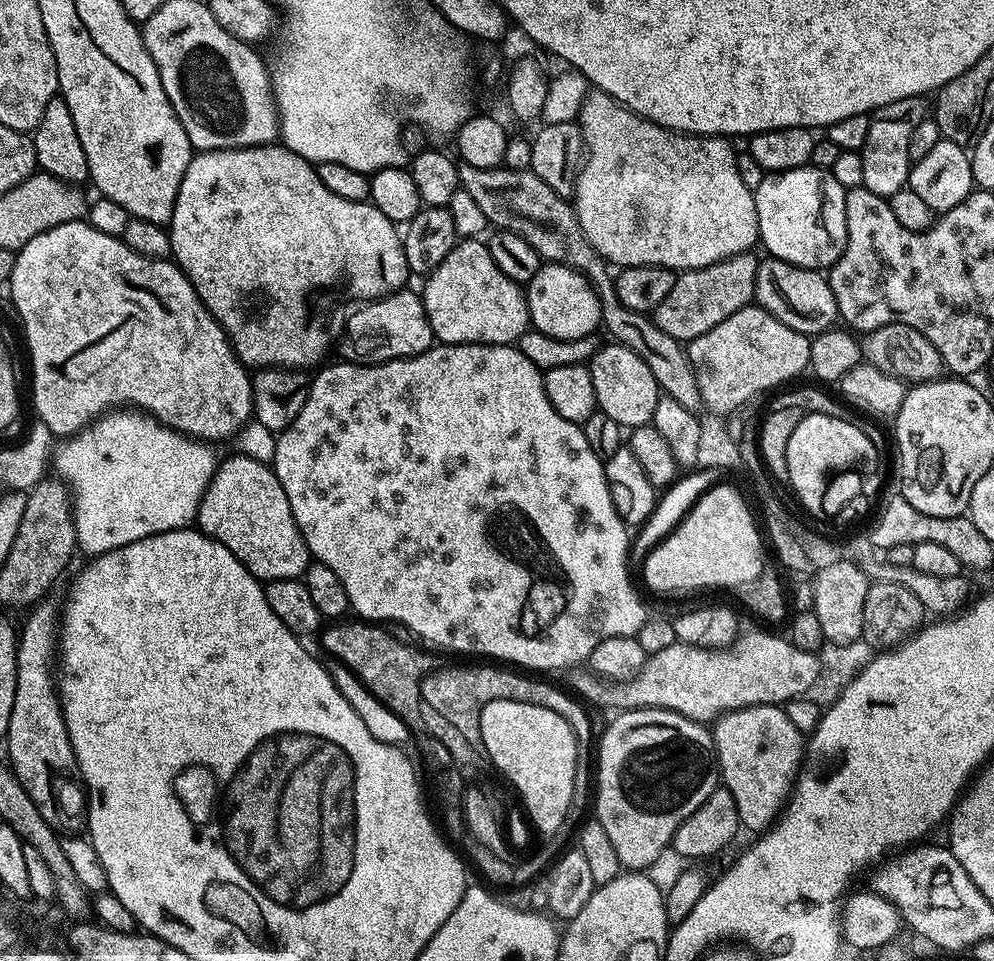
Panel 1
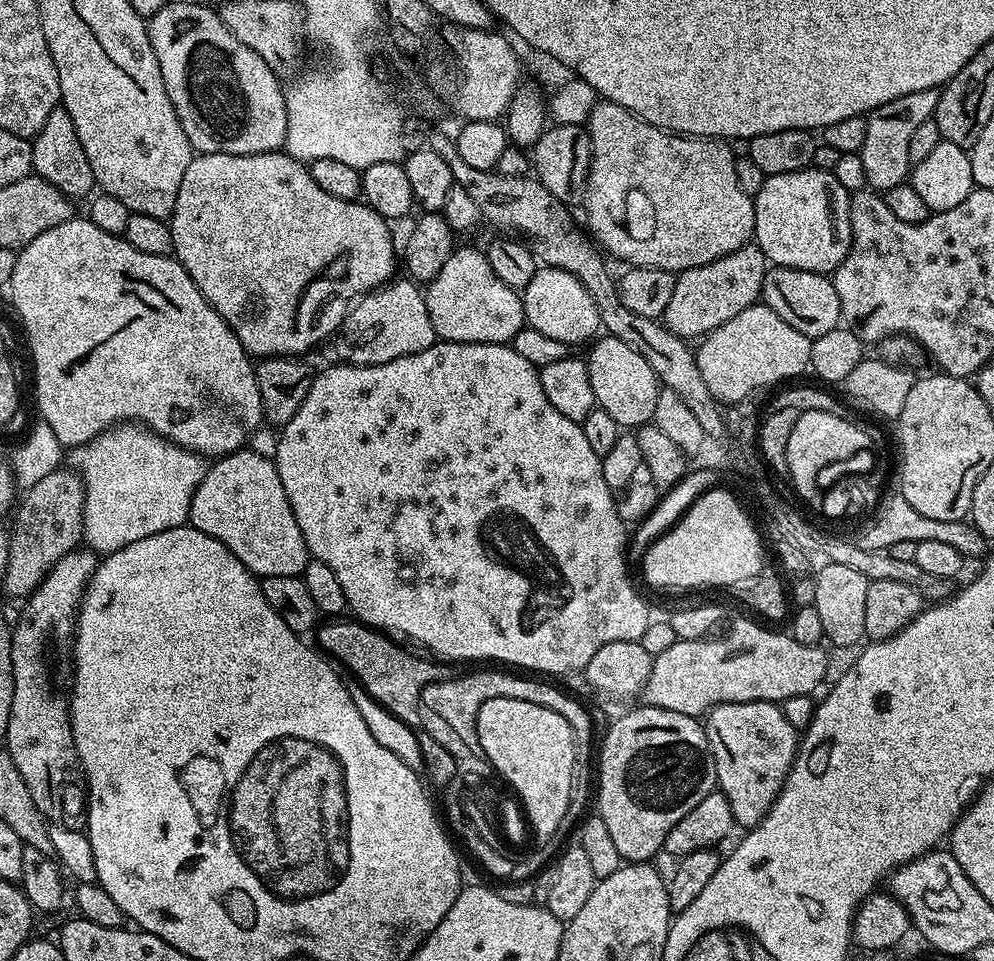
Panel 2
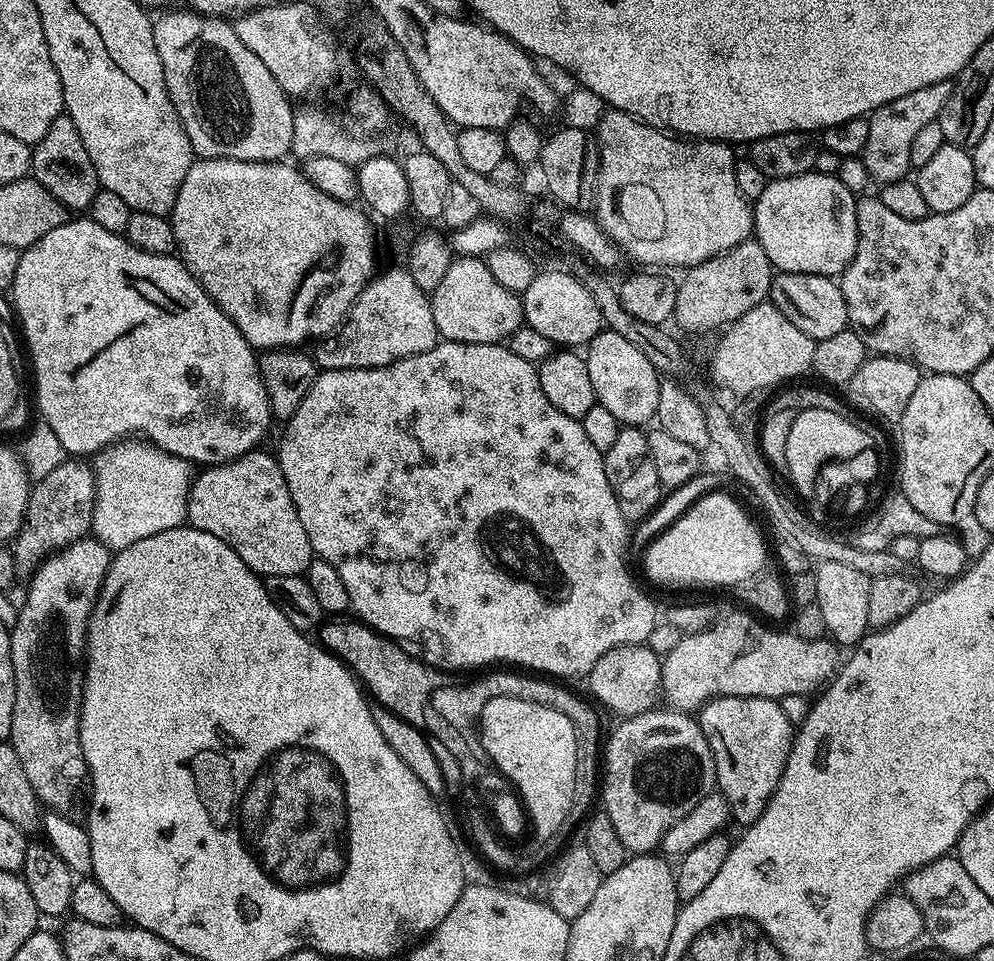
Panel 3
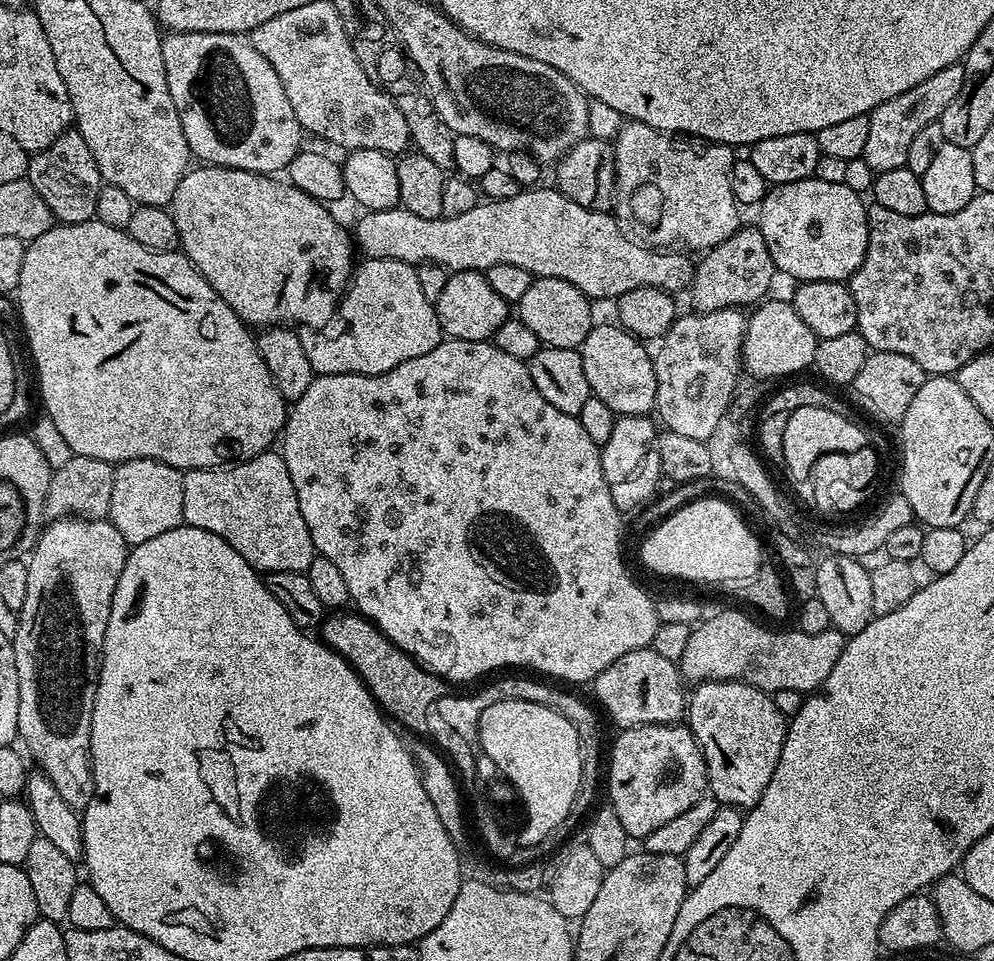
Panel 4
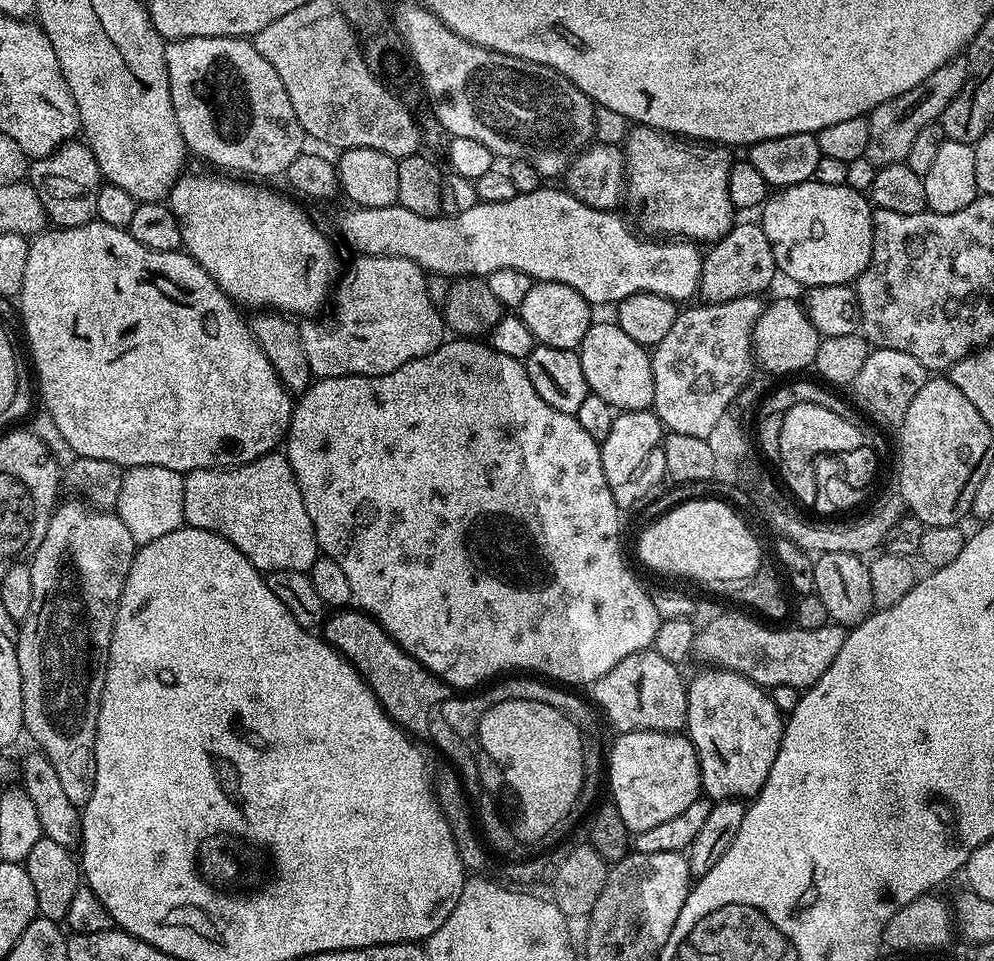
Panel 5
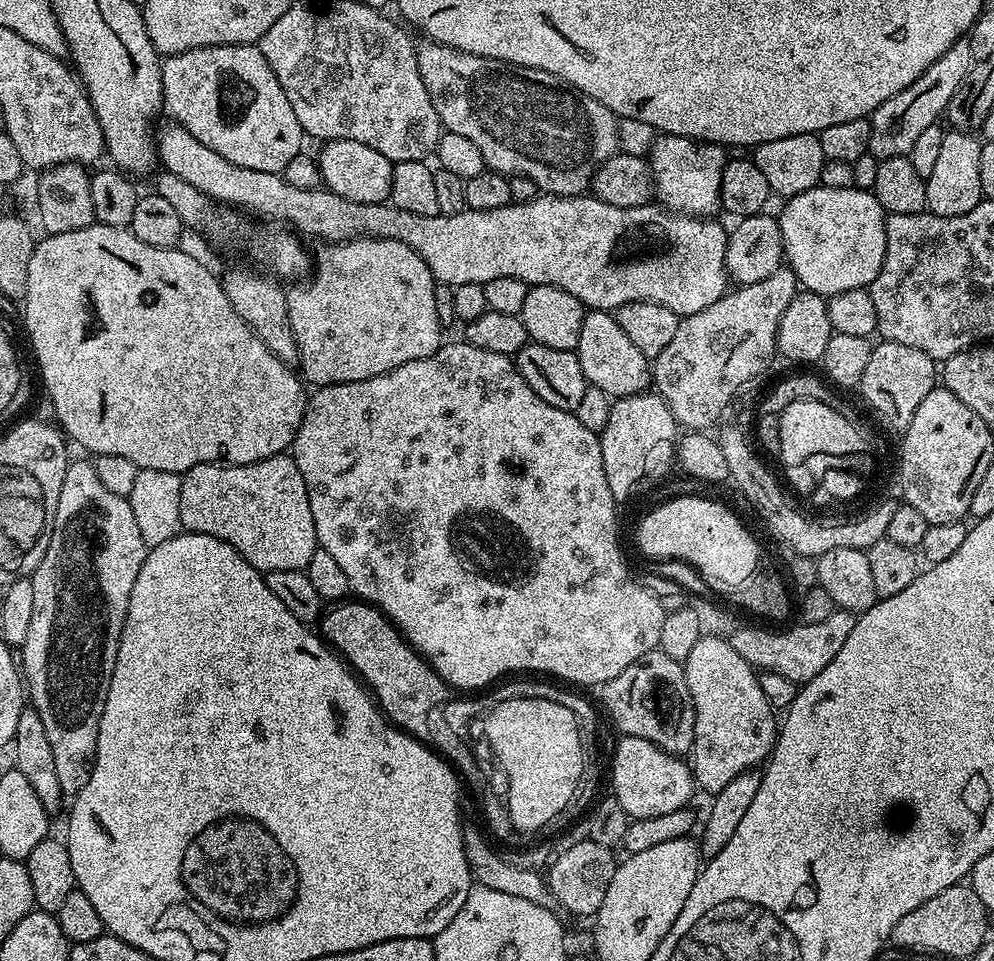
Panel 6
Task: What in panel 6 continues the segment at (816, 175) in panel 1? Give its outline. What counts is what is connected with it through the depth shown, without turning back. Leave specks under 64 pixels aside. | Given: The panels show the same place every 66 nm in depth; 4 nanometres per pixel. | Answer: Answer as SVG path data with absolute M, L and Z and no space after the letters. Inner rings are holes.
M817 186L797 196L787 197L783 204L784 209L778 212L778 223L784 260L787 267L792 269L801 289L827 298L846 290L868 288L874 278L878 278L886 258L886 213L871 191L858 187L830 190Z

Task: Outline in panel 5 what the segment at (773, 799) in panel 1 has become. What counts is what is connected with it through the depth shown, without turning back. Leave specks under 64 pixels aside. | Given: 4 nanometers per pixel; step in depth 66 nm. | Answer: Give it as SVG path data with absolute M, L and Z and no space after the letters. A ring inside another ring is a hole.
M708 667L687 681L686 735L696 748L703 795L713 802L755 798L770 774L770 766L774 766L774 758L778 758L785 717L759 684L729 668Z

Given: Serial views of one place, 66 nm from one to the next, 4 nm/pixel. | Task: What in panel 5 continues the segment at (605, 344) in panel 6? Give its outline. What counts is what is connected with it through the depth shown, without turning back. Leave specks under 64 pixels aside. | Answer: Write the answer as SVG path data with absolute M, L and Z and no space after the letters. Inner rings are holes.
M594 322L586 330L579 349L582 374L586 374L589 393L620 412L641 412L652 408L654 370L649 349L629 338L615 322Z

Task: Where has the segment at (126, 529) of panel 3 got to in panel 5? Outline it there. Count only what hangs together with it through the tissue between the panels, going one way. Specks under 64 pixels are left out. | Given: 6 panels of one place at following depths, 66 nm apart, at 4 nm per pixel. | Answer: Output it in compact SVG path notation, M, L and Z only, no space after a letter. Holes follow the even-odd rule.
M138 466L127 469L124 473L122 490L118 501L118 514L137 545L154 542L154 538L162 538L162 534L170 534L184 524L184 476L174 470L166 470L166 466Z

